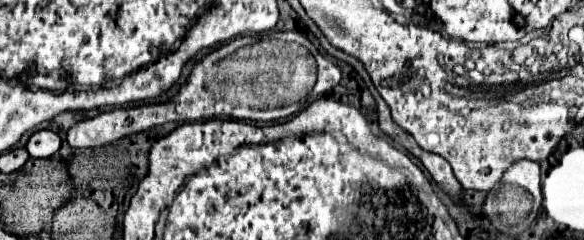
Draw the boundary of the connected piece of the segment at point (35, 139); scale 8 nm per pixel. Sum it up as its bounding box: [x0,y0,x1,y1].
[25,129,61,157]

